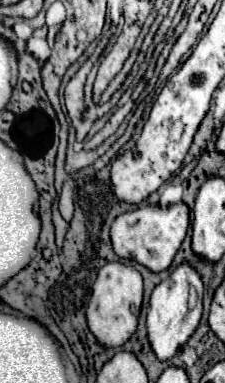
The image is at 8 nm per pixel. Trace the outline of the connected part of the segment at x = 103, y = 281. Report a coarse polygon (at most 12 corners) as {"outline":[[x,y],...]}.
{"outline":[[119,261],[97,273],[87,325],[105,349],[137,331],[143,279]]}

